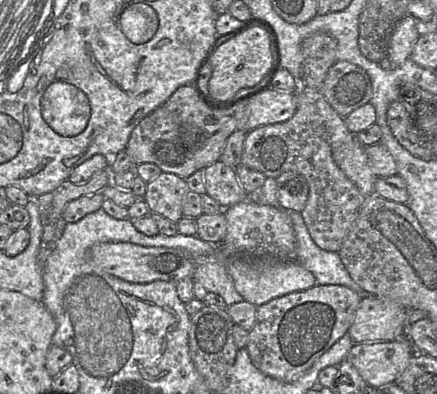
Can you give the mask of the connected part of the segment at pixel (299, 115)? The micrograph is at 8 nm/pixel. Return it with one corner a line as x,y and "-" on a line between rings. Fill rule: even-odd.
301,87
296,94
297,109
287,121
259,126
246,134
241,163
263,173
268,178
276,179
280,174
293,171
301,174
308,183
309,194
301,214
313,241
323,250
338,252
347,237
359,209
365,201
356,185
339,168
332,156
332,150
347,141
355,140
335,109
328,103
321,90

